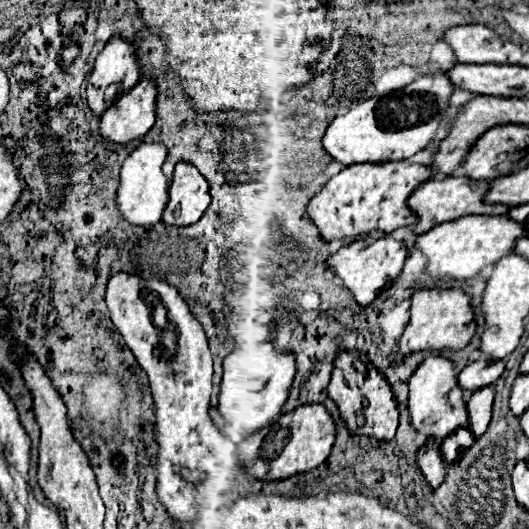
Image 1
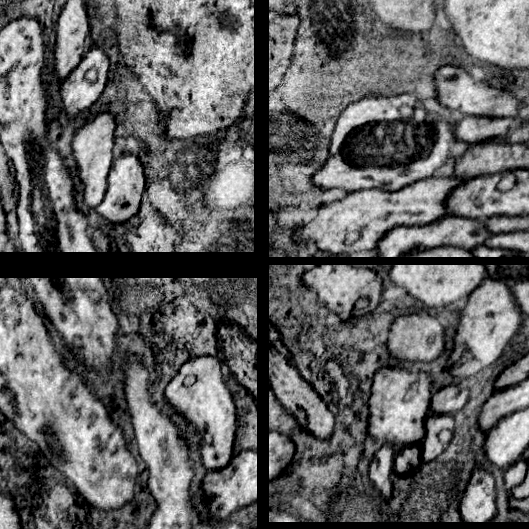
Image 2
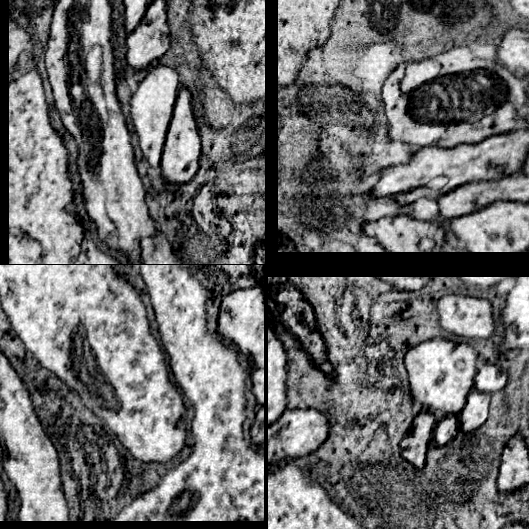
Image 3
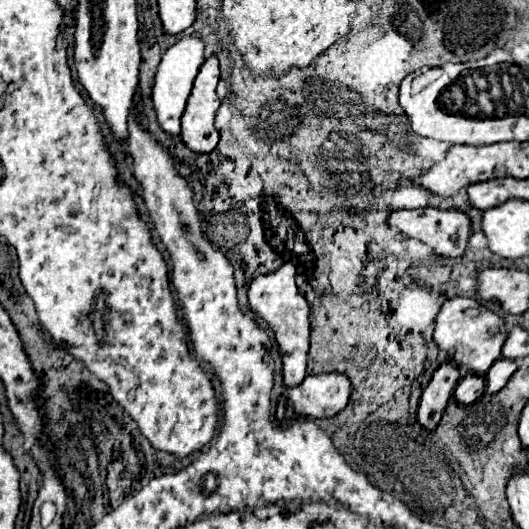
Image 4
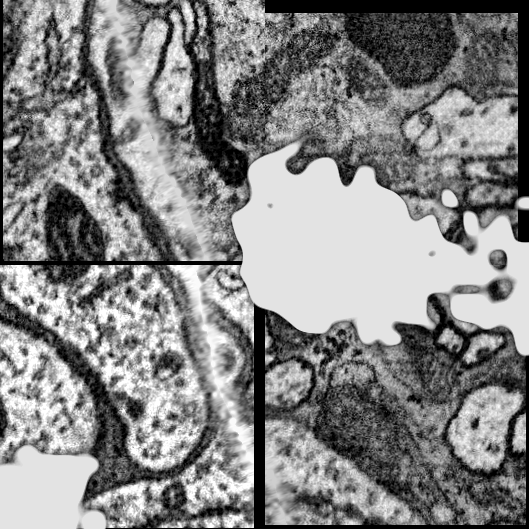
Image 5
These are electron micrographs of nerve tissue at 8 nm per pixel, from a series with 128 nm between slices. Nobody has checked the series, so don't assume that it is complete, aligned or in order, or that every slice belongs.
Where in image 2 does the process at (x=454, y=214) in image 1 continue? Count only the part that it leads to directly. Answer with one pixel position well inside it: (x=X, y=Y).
(x=464, y=234)

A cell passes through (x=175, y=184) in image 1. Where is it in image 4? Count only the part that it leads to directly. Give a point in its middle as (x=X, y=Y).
(x=198, y=123)

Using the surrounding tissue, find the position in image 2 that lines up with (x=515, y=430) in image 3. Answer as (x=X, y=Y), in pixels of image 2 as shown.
(x=484, y=443)

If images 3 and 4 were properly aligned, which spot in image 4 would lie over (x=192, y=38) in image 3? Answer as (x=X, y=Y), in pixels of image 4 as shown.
(x=211, y=20)

